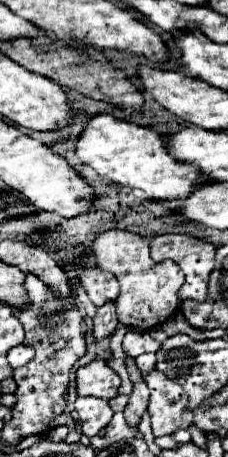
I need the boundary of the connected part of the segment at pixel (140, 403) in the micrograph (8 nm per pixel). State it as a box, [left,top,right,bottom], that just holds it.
[125,357,149,427]

